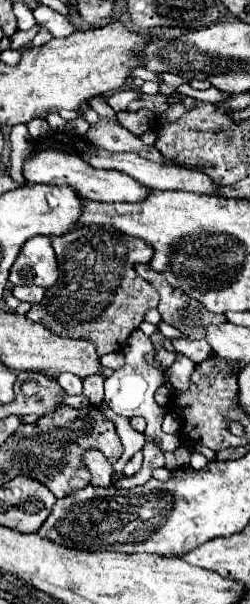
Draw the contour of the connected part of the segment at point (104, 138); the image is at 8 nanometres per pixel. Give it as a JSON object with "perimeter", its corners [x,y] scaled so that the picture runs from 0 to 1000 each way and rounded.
{"perimeter":[[[420,157],[356,164],[348,174],[396,187],[396,200],[380,207],[364,207],[348,217],[348,233],[364,240],[380,240],[396,247],[452,250],[452,253],[524,250],[524,253],[548,253],[556,260],[580,260],[596,267],[660,270],[652,257],[620,243],[572,240],[548,224],[516,220],[516,214],[500,214],[492,207],[468,207],[468,187],[436,177]]]}

